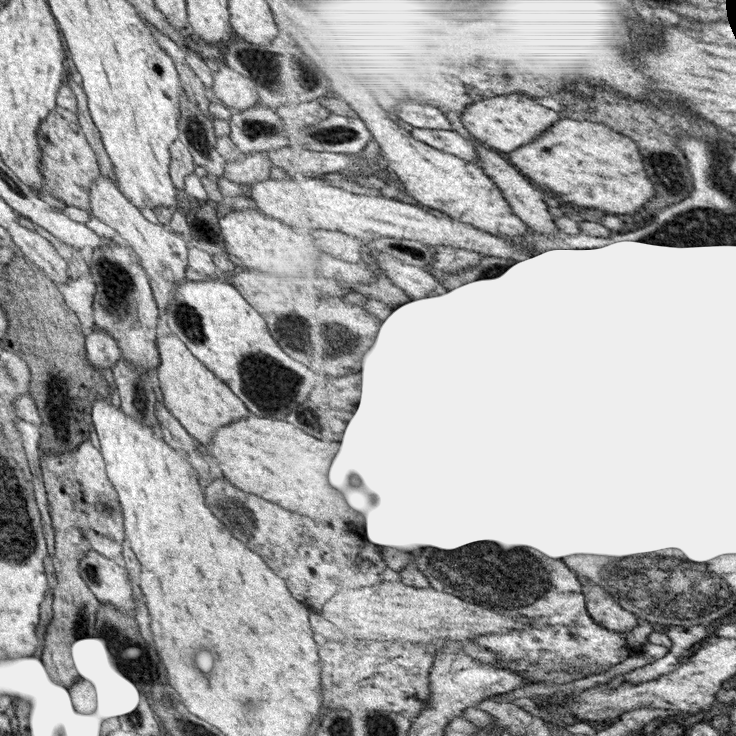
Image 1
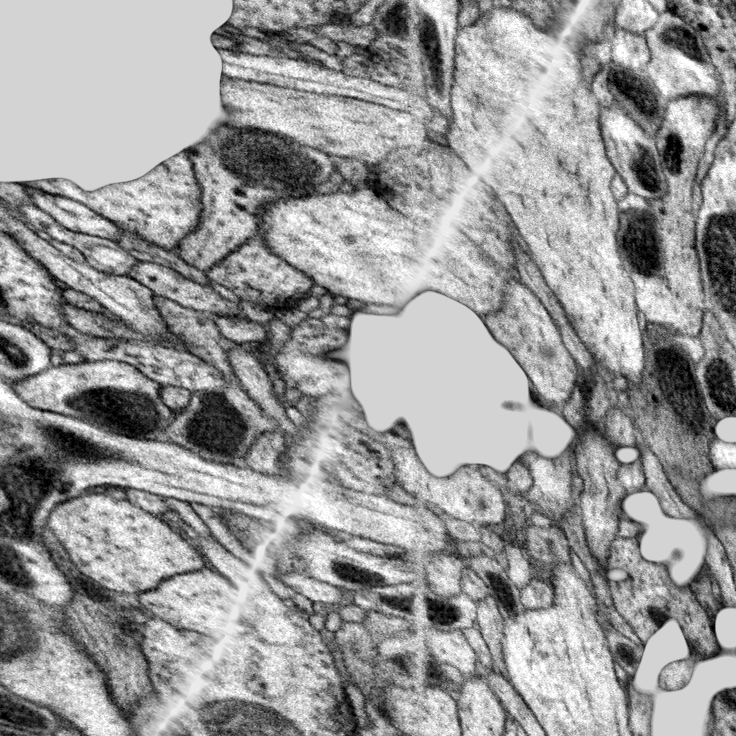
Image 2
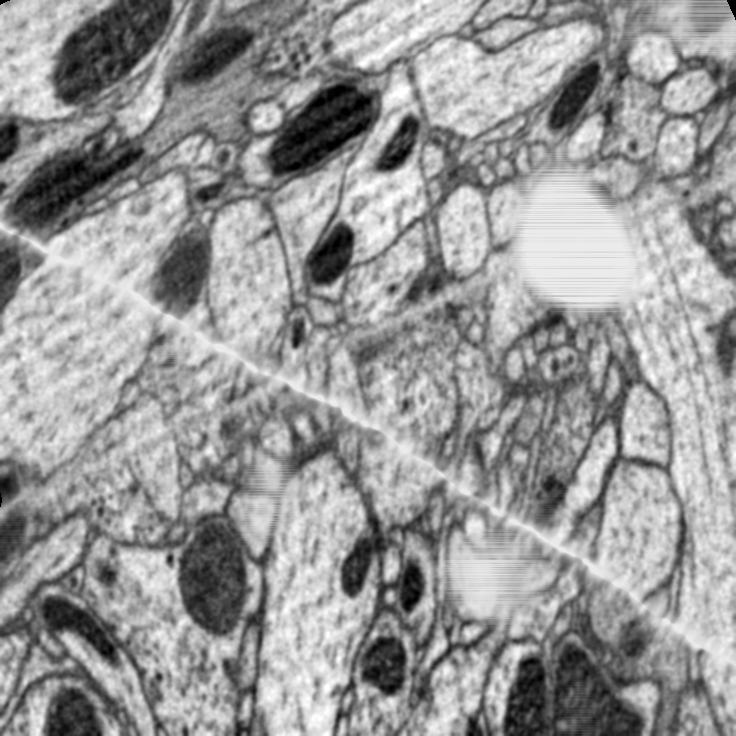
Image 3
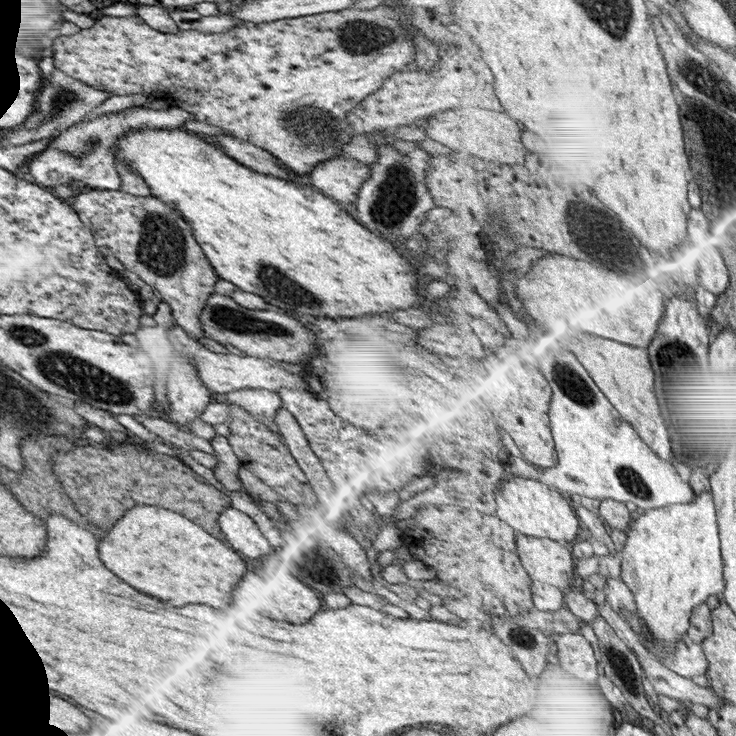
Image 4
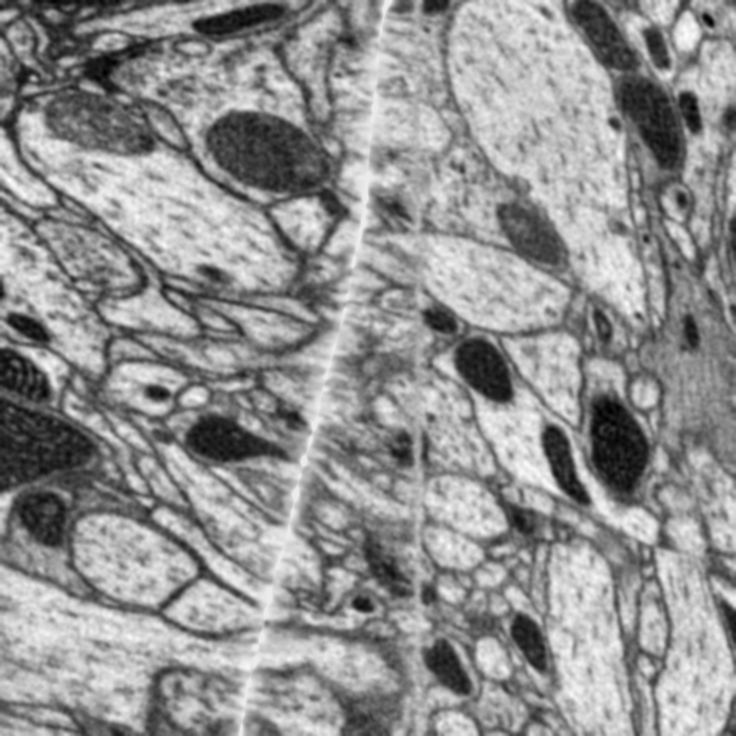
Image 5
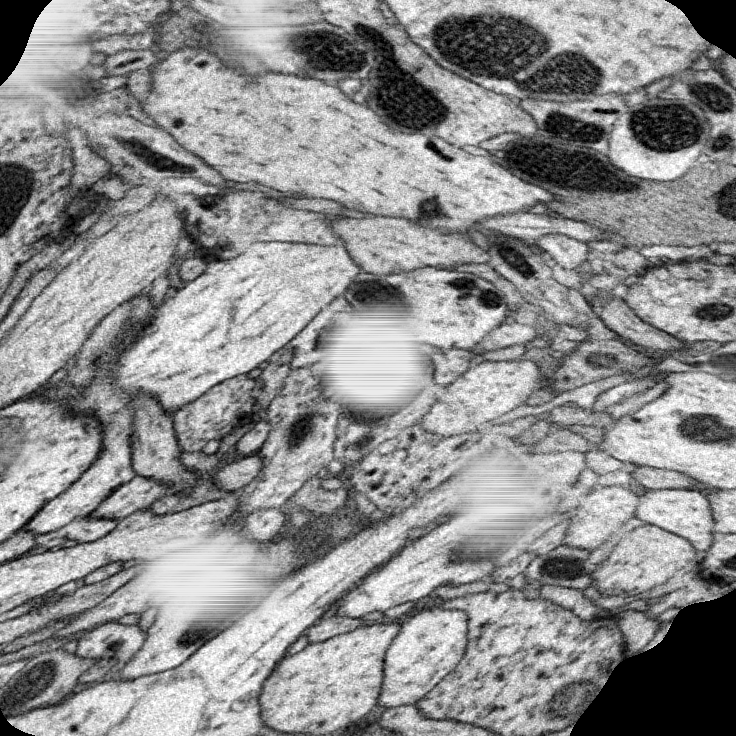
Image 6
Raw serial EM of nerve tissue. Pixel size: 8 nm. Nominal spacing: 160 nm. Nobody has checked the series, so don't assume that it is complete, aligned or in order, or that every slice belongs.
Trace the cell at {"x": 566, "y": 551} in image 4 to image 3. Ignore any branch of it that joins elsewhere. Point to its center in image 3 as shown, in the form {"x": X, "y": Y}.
{"x": 508, "y": 207}

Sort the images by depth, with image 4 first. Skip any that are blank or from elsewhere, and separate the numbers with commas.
4, 3, 5, 1, 2, 6

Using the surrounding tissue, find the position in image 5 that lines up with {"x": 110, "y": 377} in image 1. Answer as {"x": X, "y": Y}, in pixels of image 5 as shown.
{"x": 627, "y": 381}

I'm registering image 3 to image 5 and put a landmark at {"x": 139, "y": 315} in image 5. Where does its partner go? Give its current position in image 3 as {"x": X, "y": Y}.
{"x": 418, "y": 627}

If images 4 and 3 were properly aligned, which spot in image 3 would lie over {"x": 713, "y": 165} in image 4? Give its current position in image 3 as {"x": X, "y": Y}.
{"x": 67, "y": 191}

